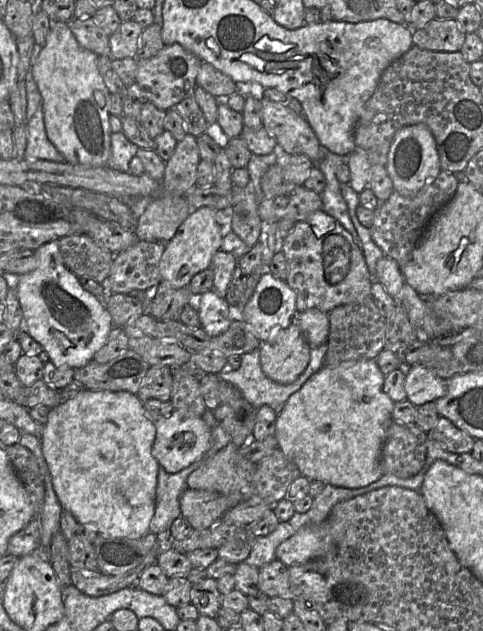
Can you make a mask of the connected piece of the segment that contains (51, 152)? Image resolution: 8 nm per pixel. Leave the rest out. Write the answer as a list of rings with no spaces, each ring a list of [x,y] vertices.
[[[39,105],[32,118],[27,121],[26,127],[27,145],[23,159],[38,159],[52,162],[65,161],[64,156],[47,136],[42,105]]]

